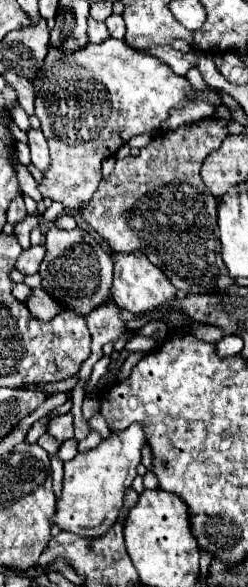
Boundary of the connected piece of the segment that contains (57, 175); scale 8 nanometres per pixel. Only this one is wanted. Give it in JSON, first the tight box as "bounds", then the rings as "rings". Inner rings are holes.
{"bounds":[31,38,221,210],"rings":[[[107,38],[101,44],[87,44],[77,52],[63,52],[49,46],[43,66],[37,70],[35,80],[31,82],[35,88],[35,116],[41,120],[41,130],[49,144],[51,164],[43,172],[43,180],[39,182],[39,192],[55,202],[61,202],[69,210],[77,210],[81,202],[89,202],[93,192],[101,182],[101,162],[113,156],[121,144],[129,142],[137,134],[149,134],[159,128],[161,122],[169,116],[171,108],[177,108],[187,98],[199,96],[213,104],[221,104],[217,92],[197,92],[187,78],[173,74],[173,70],[155,56],[133,50],[125,44],[125,40]]]}

